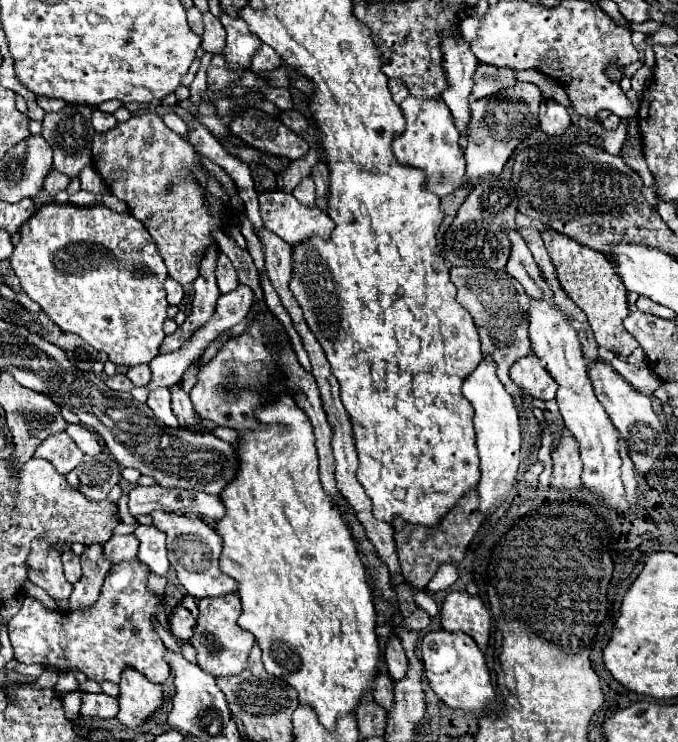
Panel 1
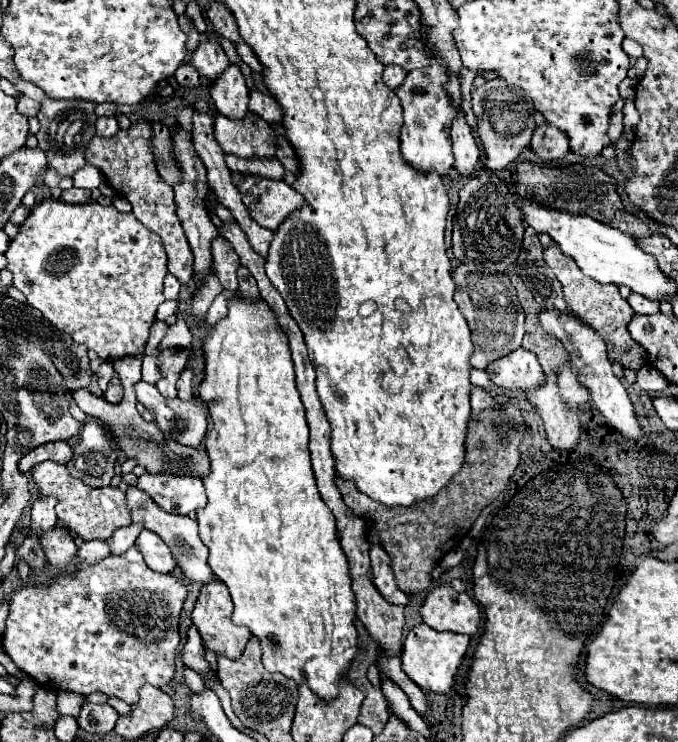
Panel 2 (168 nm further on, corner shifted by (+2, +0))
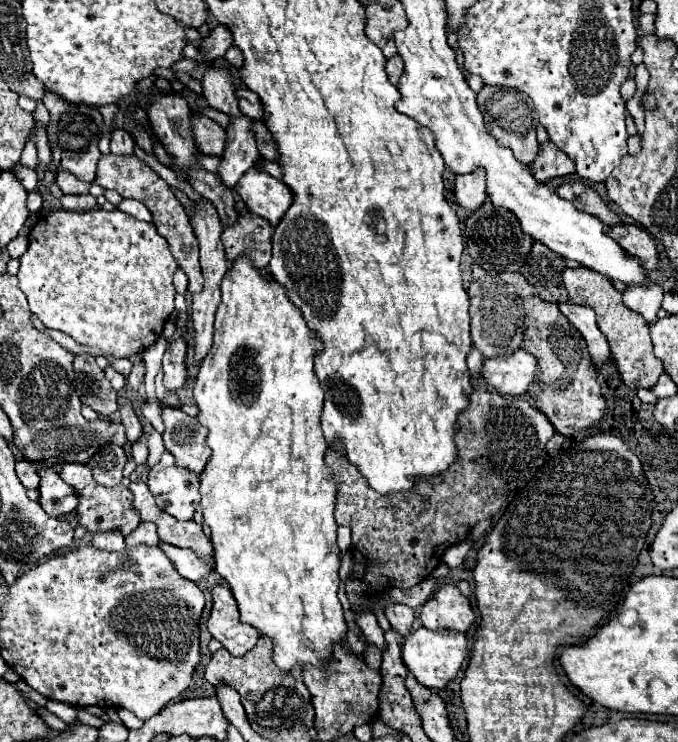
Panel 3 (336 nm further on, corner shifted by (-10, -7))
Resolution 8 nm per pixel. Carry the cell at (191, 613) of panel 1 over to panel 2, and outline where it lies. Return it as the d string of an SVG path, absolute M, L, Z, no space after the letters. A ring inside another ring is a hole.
M194 624L188 628L188 636L186 636L186 642L184 642L184 646L182 646L180 656L182 656L182 662L184 662L186 666L194 668L198 674L214 676L214 674L210 672L210 666L208 666L206 658L204 658L202 636L200 636L200 632L198 632L198 628L196 628Z

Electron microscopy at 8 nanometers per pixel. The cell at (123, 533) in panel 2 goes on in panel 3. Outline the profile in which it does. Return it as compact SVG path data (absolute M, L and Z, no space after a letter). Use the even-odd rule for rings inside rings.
M140 523L128 537L126 537L126 547L136 547L136 545L158 545L158 533L154 523Z

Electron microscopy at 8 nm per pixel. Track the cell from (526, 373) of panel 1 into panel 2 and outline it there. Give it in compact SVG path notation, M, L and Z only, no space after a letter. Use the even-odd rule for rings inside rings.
M518 348L516 352L496 360L494 364L488 366L486 372L490 374L494 384L508 390L518 390L518 388L532 390L532 388L544 386L544 380L546 380L536 354L524 348Z

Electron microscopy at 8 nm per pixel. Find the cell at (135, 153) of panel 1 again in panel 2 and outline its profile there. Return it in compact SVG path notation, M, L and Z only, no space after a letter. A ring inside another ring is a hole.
M136 120L128 130L118 130L116 136L100 138L94 136L86 148L86 162L96 166L106 178L108 186L114 188L118 196L124 196L132 204L134 216L152 232L162 238L164 250L168 254L168 272L176 276L182 284L192 280L192 250L184 236L180 218L176 214L174 188L168 186L158 174L154 152L152 152L152 124L150 120Z

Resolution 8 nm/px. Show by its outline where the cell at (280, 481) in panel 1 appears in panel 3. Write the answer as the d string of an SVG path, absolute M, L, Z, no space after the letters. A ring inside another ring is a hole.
M238 257L230 269L228 275L220 283L222 291L222 303L216 311L216 333L214 333L214 345L210 353L202 359L200 371L194 385L194 401L200 409L198 421L208 427L206 443L212 449L210 461L206 471L200 477L200 493L202 493L202 517L204 523L210 527L210 539L214 543L214 559L216 559L216 571L228 581L234 599L238 603L240 619L242 623L252 623L262 635L272 637L274 641L274 663L280 671L290 671L296 663L298 665L326 665L332 663L332 647L342 641L346 633L346 621L342 613L342 605L338 601L338 567L340 567L340 549L336 545L336 521L334 521L334 505L336 505L336 481L324 463L324 453L328 449L328 443L320 429L320 411L322 411L322 399L324 391L316 379L314 373L314 357L322 351L320 337L306 327L306 321L302 317L302 311L288 299L288 293L280 283L274 279L266 279L260 269L252 265L248 257Z

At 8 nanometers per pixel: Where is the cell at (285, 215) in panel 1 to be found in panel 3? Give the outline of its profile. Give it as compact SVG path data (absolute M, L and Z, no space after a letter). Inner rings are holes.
M252 167L242 175L236 183L236 191L250 211L268 219L272 225L280 221L292 203L292 191L280 183L280 179L258 167Z

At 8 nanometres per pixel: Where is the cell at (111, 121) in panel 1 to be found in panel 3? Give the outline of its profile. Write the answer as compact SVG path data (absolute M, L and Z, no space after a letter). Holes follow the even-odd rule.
M116 129L110 139L110 153L114 155L134 155L134 139L124 129Z

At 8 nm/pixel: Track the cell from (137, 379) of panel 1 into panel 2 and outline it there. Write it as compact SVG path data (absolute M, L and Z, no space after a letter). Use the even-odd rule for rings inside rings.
M144 380L134 384L136 398L156 414L156 422L164 430L166 438L172 438L186 446L200 446L208 424L208 406L194 396L184 402L180 398L164 400L154 384Z

